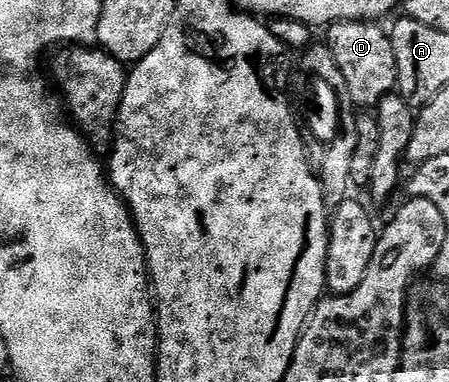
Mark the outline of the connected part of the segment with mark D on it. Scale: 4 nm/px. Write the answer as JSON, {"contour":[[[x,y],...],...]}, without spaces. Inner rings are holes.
{"contour":[[[346,21],[331,24],[326,31],[328,34],[326,45],[338,69],[342,69],[342,78],[346,81],[350,101],[357,109],[374,109],[382,101],[382,97],[396,91],[398,61],[394,61],[392,36],[380,26],[381,24],[376,21],[367,23]]]}

